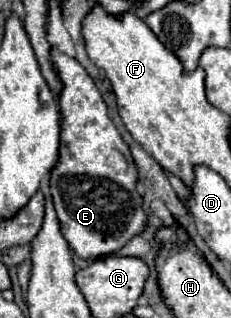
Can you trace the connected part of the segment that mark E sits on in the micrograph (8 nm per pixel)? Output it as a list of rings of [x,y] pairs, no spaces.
[[[51,49],[51,59],[63,83],[63,91],[59,95],[59,107],[63,115],[61,147],[59,161],[51,171],[51,195],[61,223],[61,233],[67,239],[69,247],[77,257],[93,261],[105,255],[119,253],[133,237],[137,237],[145,229],[147,213],[143,209],[143,197],[137,193],[139,171],[127,143],[121,139],[117,127],[109,119],[107,105],[87,71],[75,59],[59,53],[57,49]]]

